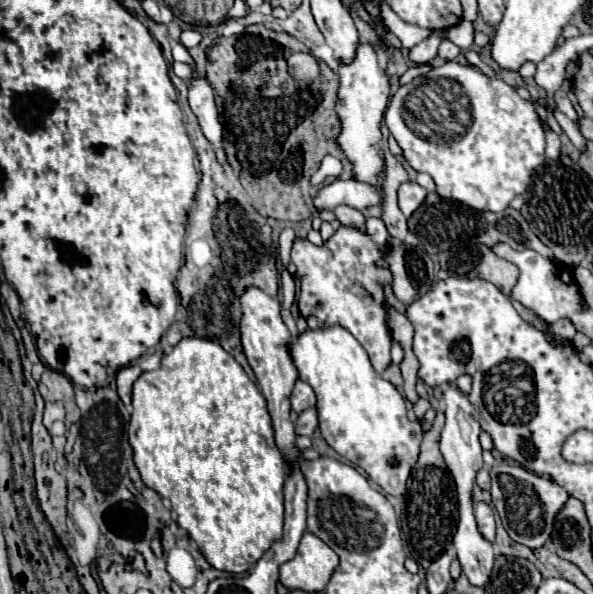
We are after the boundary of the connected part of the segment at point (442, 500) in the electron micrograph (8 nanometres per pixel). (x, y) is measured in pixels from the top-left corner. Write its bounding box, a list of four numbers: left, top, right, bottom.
[401,411,459,569]

